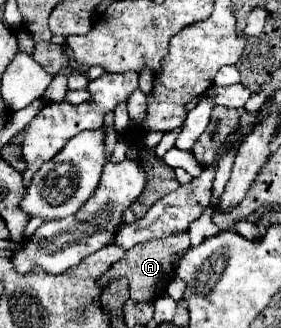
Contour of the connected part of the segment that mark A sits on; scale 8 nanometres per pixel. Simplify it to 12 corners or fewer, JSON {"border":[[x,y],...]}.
{"border":[[186,233],[138,243],[100,279],[130,281],[130,299],[154,303],[174,279]]}

